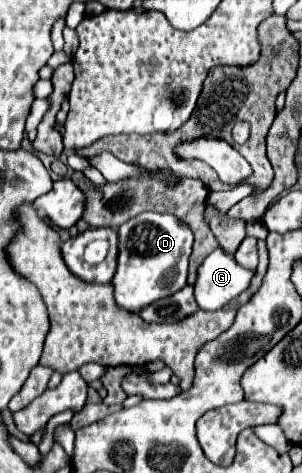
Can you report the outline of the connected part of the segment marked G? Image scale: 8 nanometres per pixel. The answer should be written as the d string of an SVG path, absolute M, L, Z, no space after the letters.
M215 249L199 267L195 299L201 309L217 311L241 295L251 283L253 271L241 267L233 255Z

